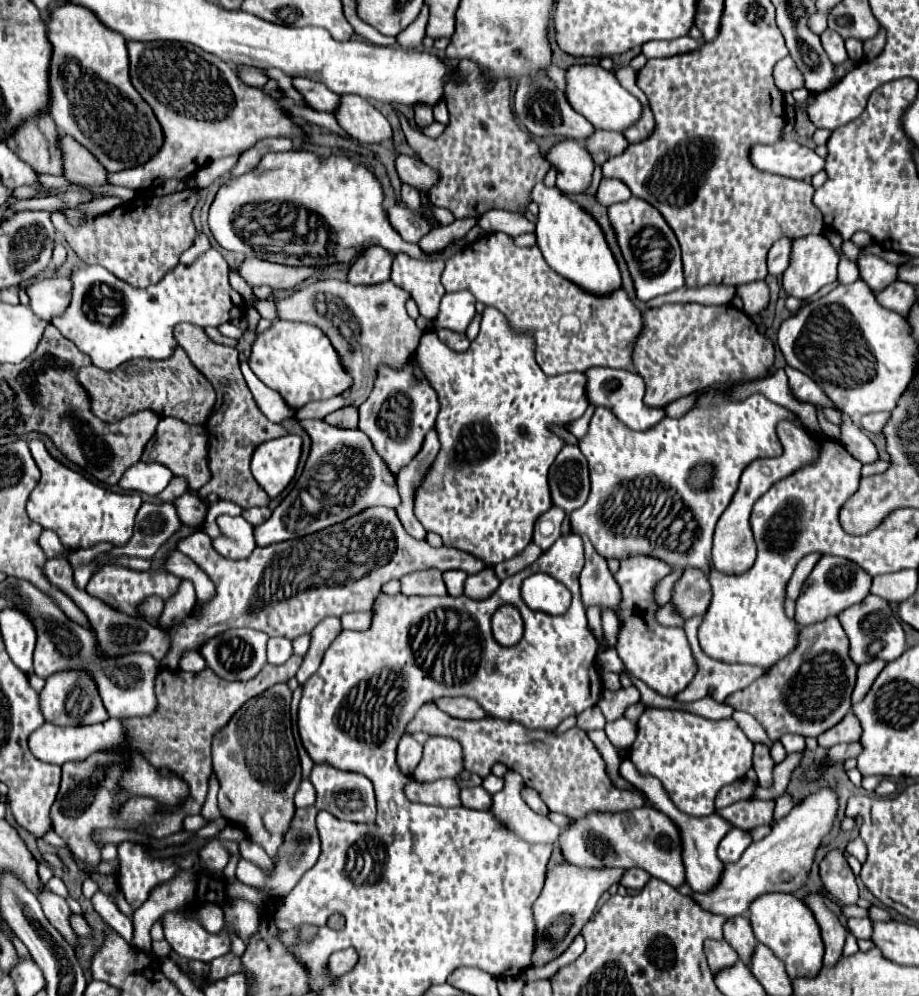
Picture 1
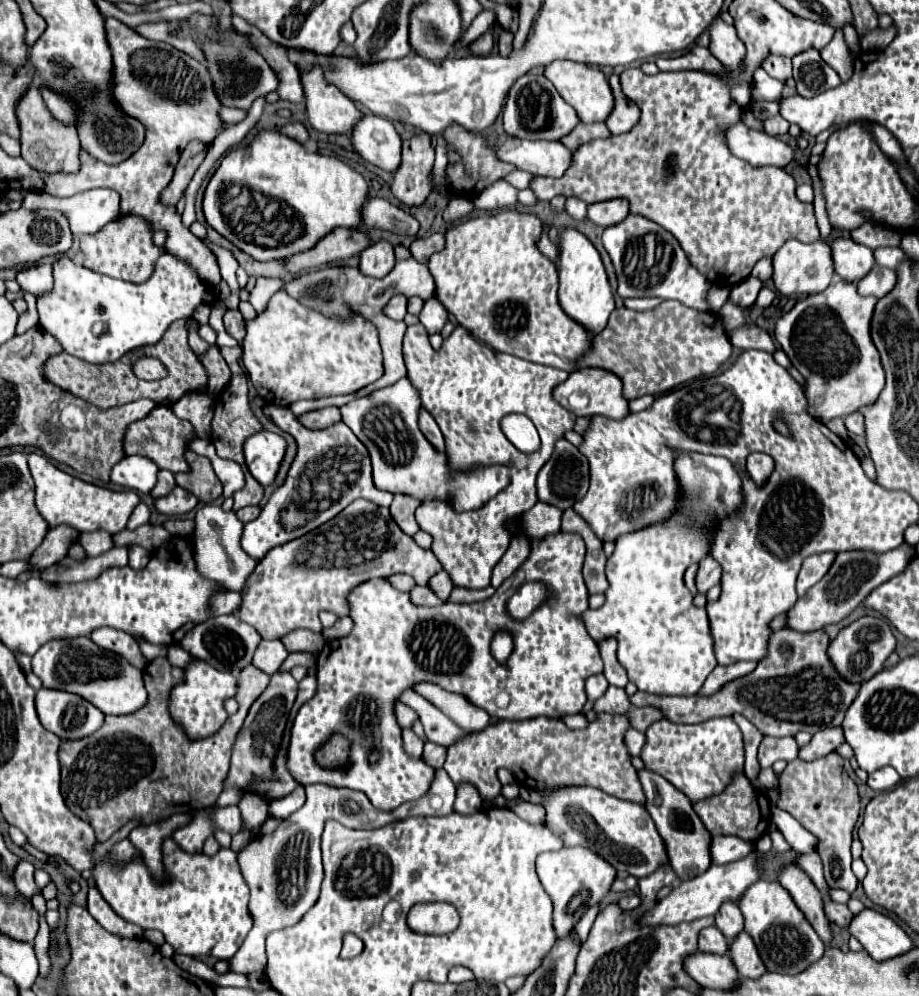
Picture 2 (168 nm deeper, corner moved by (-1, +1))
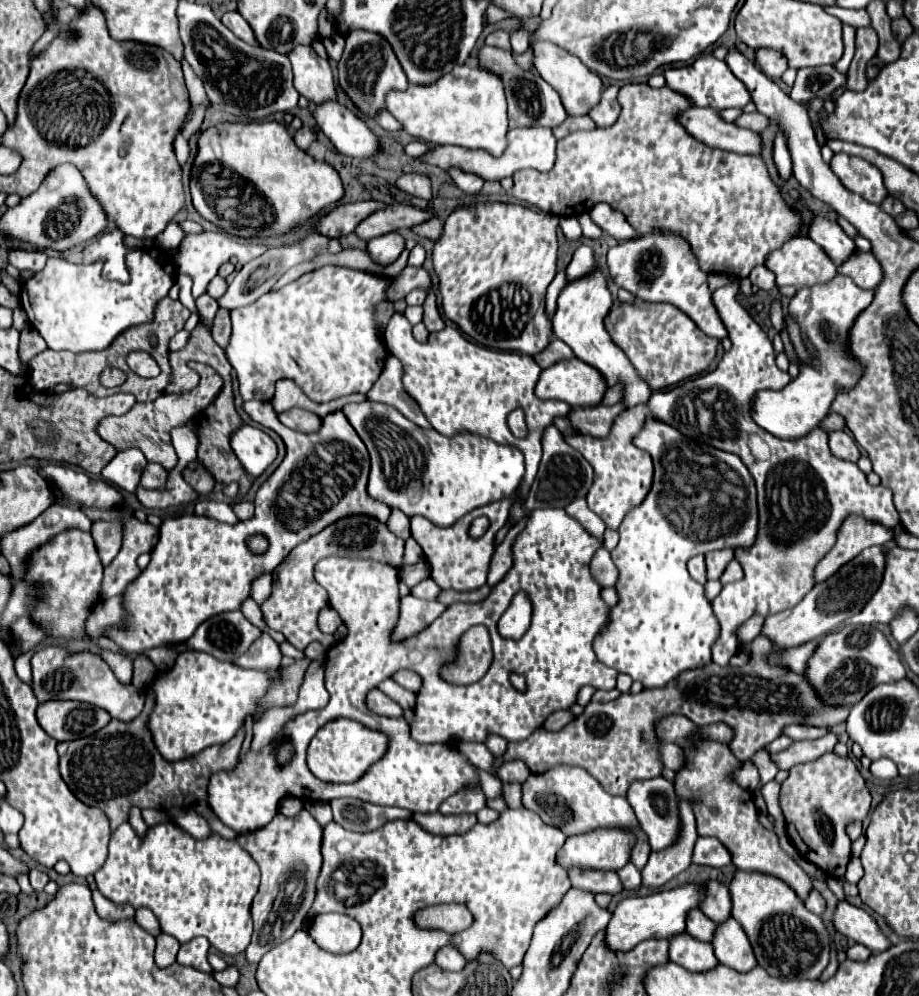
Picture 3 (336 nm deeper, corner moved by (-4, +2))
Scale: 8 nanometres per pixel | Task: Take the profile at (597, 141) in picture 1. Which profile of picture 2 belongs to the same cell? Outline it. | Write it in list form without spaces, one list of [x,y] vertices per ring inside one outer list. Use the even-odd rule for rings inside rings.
[[[598,122],[598,124],[576,124],[574,132],[566,134],[564,138],[560,138],[562,144],[566,144],[568,150],[574,150],[578,148],[578,144],[586,144],[590,140],[596,140],[596,138],[604,138],[608,136],[610,132],[606,132],[606,124]]]

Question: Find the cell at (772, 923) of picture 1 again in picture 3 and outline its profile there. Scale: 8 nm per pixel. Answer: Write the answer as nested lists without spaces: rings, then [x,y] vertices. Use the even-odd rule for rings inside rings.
[[[737,871],[731,885],[733,919],[745,929],[757,963],[773,977],[781,979],[817,979],[829,963],[829,933],[821,917],[801,905],[795,891],[777,877],[765,873]]]

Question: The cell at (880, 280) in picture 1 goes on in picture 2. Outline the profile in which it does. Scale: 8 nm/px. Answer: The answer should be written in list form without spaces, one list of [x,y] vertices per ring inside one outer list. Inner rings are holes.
[[[838,236],[830,242],[830,248],[832,248],[832,260],[834,260],[836,274],[842,280],[858,282],[874,266],[872,250],[854,242],[852,238]]]

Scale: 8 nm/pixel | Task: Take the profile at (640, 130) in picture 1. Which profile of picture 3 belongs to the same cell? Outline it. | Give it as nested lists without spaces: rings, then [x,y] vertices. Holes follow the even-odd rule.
[[[609,85],[603,91],[603,97],[599,101],[599,105],[595,105],[589,111],[589,117],[597,123],[597,127],[611,127],[621,113],[621,105],[617,101],[617,93],[619,93],[619,85]]]

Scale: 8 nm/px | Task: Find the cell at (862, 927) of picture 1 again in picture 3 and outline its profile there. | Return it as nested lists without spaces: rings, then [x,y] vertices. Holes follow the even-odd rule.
[[[811,891],[811,893],[809,893],[809,899],[807,899],[807,903],[805,903],[805,907],[807,907],[811,913],[821,915],[821,913],[825,911],[827,903],[825,903],[825,899],[823,899],[823,895],[821,895],[819,891]]]

